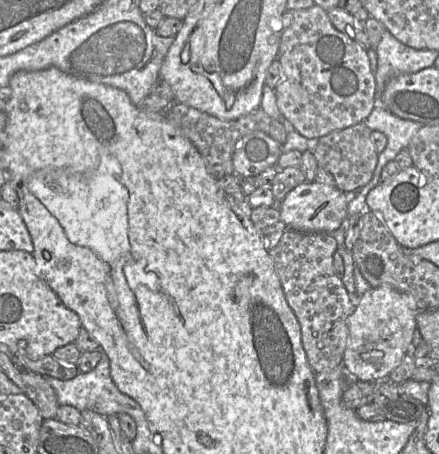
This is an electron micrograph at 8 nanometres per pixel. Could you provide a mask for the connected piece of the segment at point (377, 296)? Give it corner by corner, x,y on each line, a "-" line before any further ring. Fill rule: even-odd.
389,286
367,290
347,319
349,334
343,366
349,381
376,382
387,378
408,354
413,333
417,328
418,312
410,297

